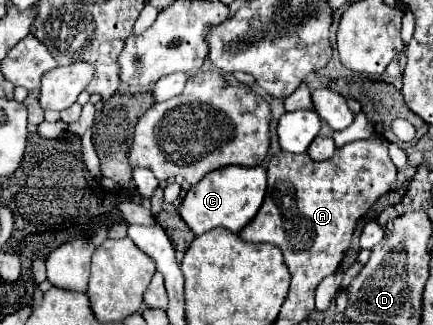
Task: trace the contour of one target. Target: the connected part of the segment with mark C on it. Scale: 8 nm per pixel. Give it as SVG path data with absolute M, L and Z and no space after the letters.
M239 165L223 167L219 171L211 171L211 175L205 175L199 181L199 185L193 185L187 191L179 207L179 215L195 235L203 235L215 227L225 227L233 233L239 233L259 211L265 197L265 187L267 187L265 169L259 165L257 167L239 167Z

